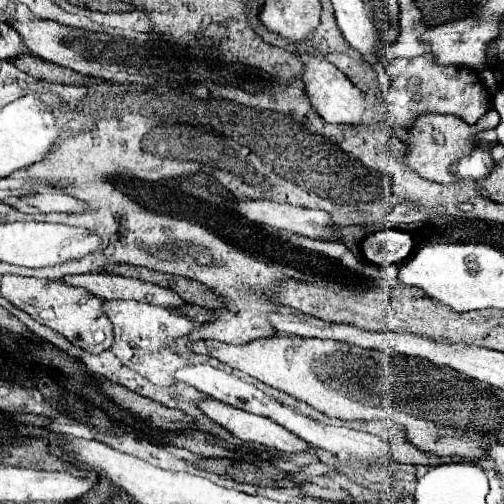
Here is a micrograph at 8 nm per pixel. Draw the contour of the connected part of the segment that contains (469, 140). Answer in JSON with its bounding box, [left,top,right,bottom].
[404,109,500,185]

